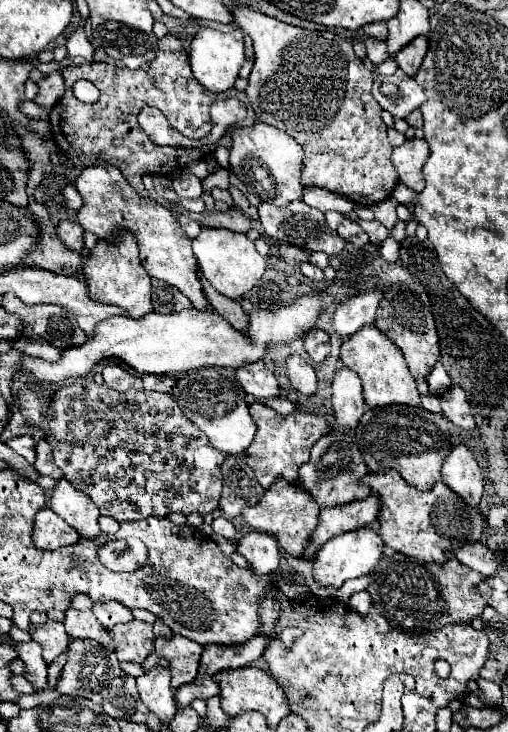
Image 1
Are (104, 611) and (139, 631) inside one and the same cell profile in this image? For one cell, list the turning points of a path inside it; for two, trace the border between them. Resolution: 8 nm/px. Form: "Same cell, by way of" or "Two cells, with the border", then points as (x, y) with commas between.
Two cells, with the border (108, 629), (111, 629), (111, 627), (115, 626), (116, 624), (131, 622), (135, 619)

